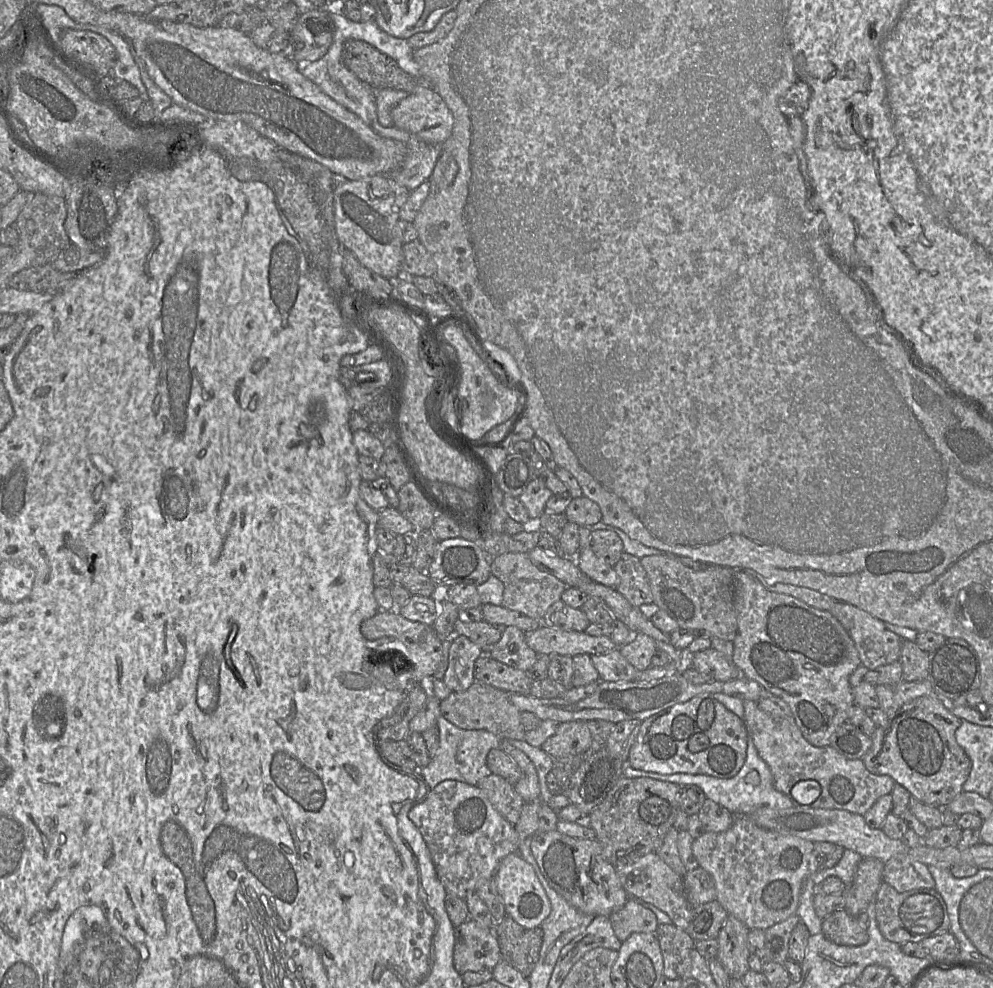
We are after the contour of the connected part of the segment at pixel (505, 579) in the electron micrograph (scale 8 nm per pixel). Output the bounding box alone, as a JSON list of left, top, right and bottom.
[490,553,567,620]

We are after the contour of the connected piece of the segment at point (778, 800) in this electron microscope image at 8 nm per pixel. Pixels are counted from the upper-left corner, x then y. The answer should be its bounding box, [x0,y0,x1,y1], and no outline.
[624,737,794,815]

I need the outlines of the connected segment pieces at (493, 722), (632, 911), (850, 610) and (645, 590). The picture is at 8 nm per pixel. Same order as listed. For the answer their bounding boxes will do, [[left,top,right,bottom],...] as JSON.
[[440,681,525,740],[610,898,659,941],[829,602,904,670],[613,551,653,607]]

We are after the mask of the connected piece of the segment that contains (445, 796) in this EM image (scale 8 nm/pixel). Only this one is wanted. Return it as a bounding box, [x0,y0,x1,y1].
[408,780,519,899]

